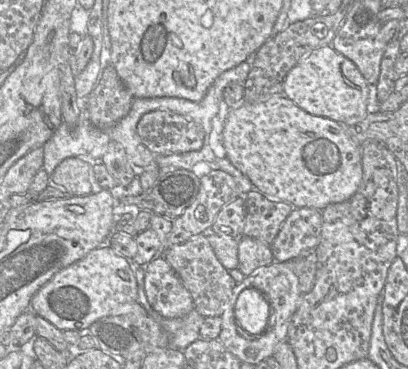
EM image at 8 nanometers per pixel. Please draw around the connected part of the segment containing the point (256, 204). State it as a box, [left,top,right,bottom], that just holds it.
[242,191,294,245]

